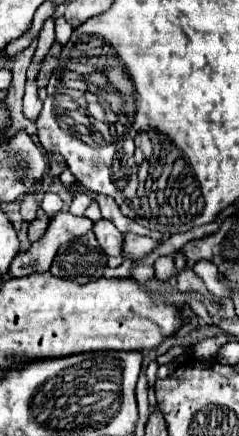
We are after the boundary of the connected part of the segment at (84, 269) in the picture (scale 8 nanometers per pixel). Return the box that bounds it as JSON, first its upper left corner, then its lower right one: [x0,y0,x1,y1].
[51,231,107,283]

